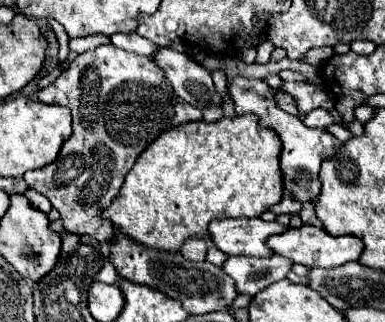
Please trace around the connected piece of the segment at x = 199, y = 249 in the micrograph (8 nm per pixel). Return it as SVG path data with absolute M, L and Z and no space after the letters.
M192 236L188 238L182 248L178 250L182 256L186 256L188 260L194 260L194 262L200 262L206 258L206 240L204 238L198 238L198 236Z

